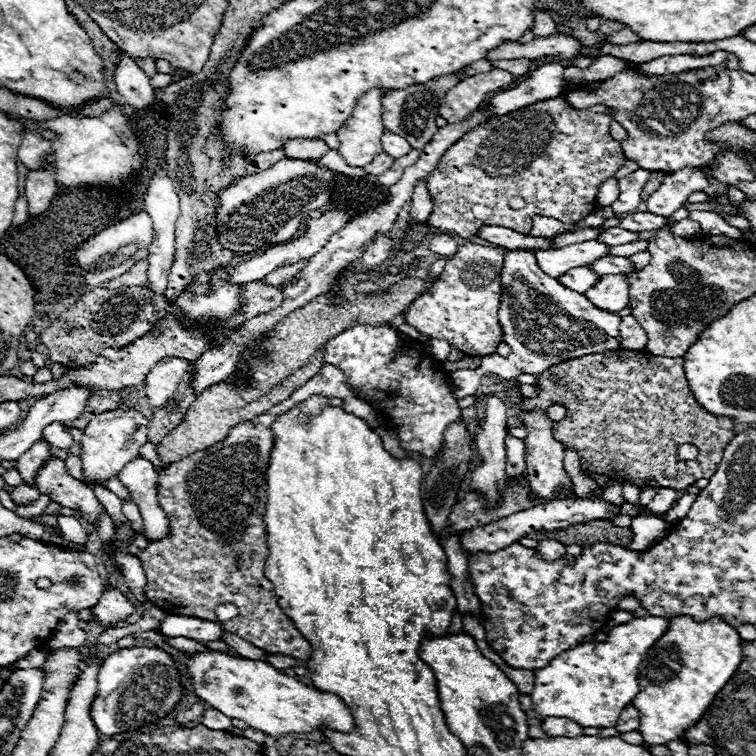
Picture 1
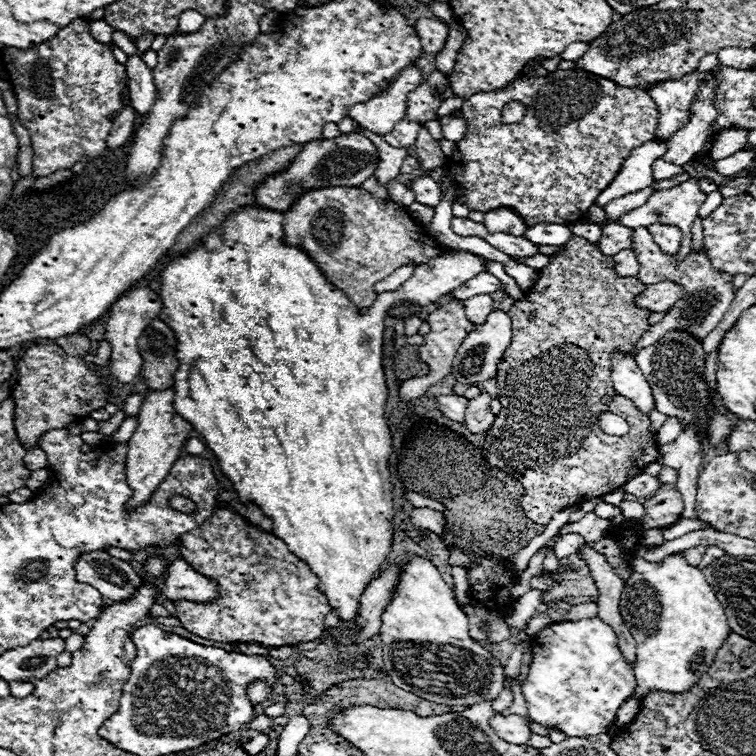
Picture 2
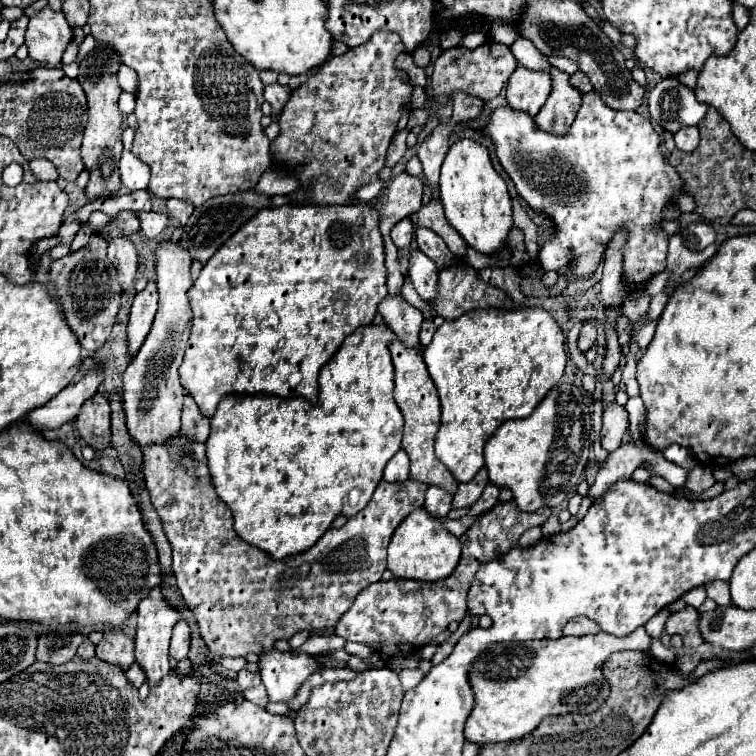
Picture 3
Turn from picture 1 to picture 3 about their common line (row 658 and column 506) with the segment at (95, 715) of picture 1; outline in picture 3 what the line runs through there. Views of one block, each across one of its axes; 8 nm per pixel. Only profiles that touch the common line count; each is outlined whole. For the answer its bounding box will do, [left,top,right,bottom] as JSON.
[482,92,686,292]

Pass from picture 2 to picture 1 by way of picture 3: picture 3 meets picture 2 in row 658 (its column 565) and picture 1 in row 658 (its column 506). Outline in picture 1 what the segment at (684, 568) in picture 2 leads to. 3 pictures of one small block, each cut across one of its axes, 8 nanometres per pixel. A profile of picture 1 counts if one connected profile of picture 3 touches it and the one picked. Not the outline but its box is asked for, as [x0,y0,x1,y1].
[630,616,742,746]

